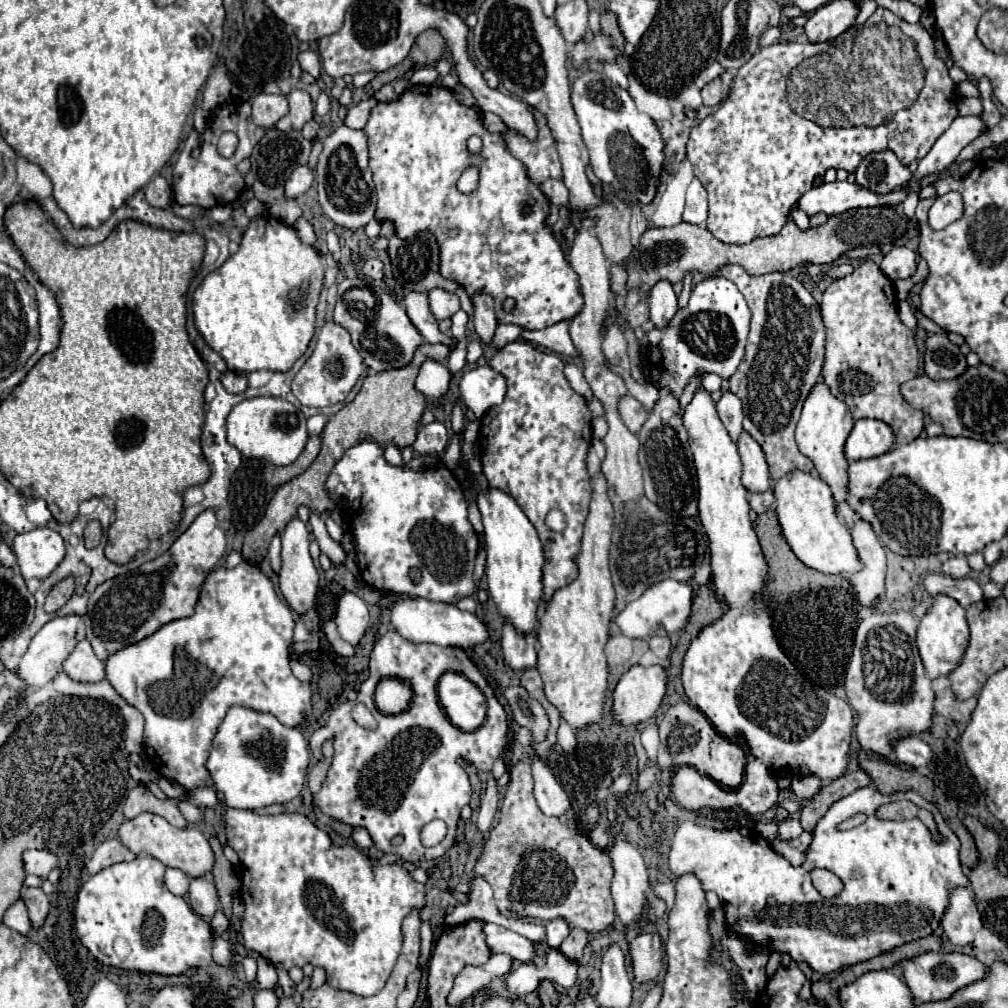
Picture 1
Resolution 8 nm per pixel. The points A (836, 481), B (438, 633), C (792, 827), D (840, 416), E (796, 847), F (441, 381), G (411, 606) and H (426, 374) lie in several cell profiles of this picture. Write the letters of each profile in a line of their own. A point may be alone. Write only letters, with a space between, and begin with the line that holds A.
A D
B G
C
E
F H

